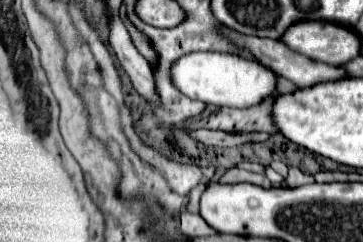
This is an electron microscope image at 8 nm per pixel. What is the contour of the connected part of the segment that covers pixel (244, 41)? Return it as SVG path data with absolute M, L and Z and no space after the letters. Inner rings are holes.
M221 27L221 33L223 33L225 37L229 37L229 39L233 39L237 45L247 47L259 63L263 63L265 67L269 67L269 69L275 71L277 75L293 81L293 83L295 83L297 87L301 87L301 89L303 89L303 87L309 87L309 85L313 87L313 85L317 85L317 83L339 81L339 79L345 79L345 77L347 77L343 67L333 67L333 65L325 65L325 63L321 63L321 61L309 59L309 57L305 57L305 55L289 49L285 43L281 43L281 41L277 41L277 39L257 39L257 37L241 35L241 33L237 33L237 31L229 29L229 27Z

